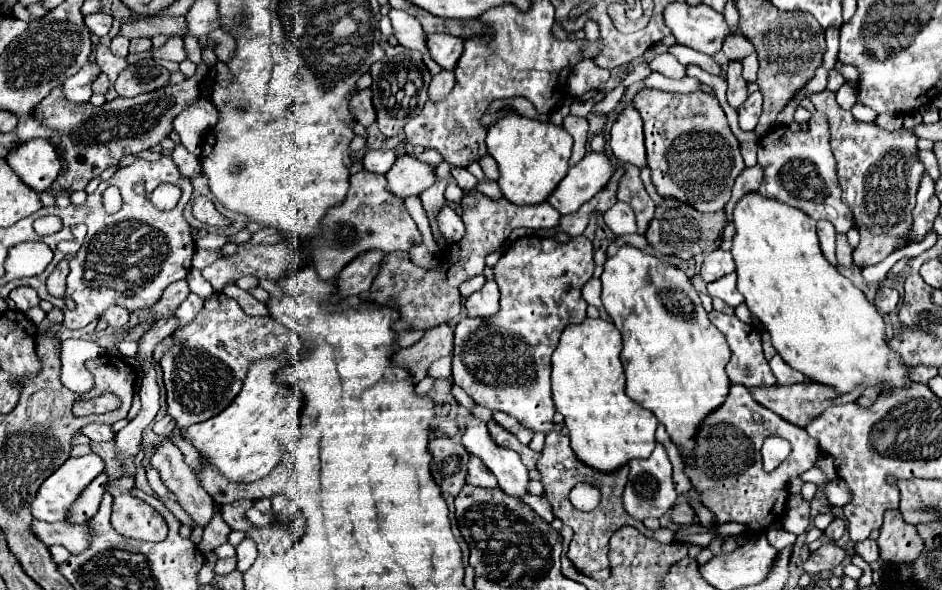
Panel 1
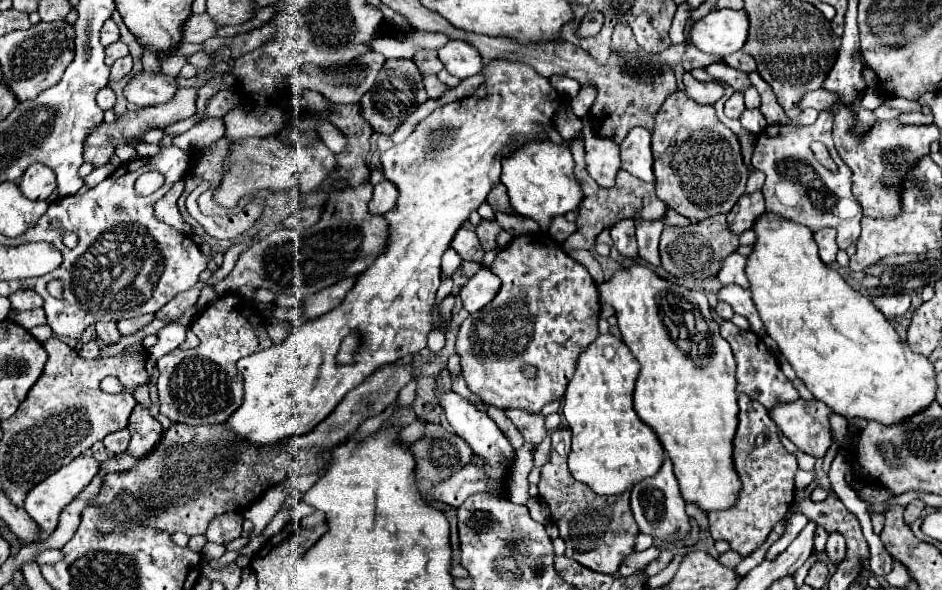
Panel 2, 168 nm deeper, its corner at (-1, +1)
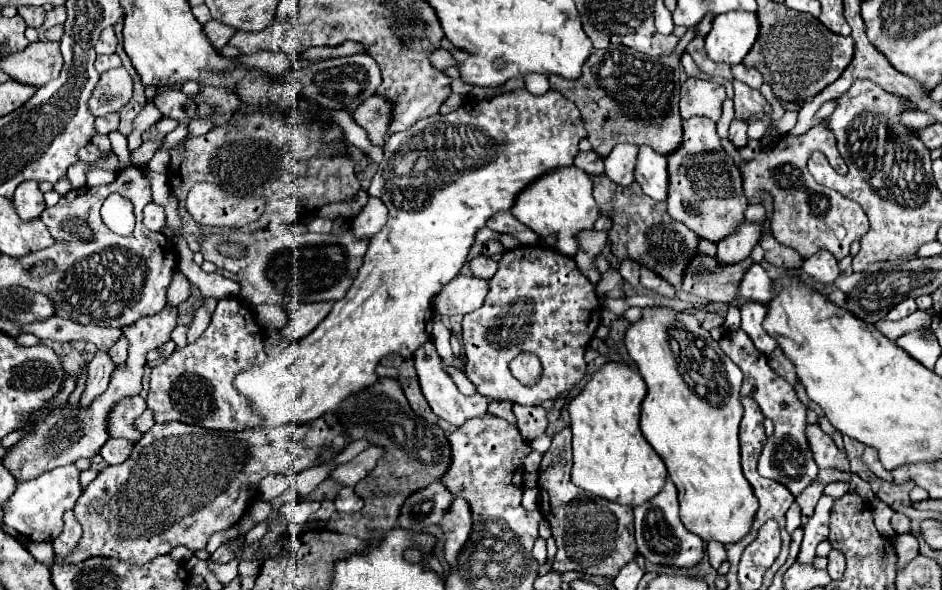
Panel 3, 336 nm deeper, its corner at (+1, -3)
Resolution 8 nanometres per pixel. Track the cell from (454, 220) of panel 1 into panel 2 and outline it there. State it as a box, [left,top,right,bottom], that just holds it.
[451,226,483,262]

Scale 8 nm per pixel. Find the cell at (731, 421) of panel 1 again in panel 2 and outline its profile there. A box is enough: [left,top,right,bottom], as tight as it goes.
[707,394,799,556]

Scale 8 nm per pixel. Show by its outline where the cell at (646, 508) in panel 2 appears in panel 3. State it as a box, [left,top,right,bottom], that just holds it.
[635,480,705,568]

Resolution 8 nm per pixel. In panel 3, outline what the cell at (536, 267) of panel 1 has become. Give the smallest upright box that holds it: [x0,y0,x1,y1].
[463,246,601,406]

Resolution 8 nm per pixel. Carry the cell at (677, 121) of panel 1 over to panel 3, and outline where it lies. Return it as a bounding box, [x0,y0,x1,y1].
[667,118,747,242]

